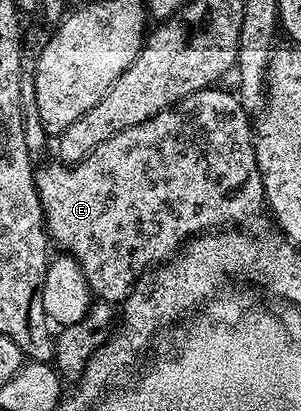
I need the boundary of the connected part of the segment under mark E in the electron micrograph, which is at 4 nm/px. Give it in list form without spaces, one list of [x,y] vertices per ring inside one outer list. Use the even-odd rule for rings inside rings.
[[[222,86],[205,88],[188,98],[184,98],[172,108],[166,108],[160,114],[140,122],[136,126],[128,126],[126,130],[120,130],[118,134],[112,134],[108,142],[100,142],[89,156],[77,164],[64,164],[53,162],[39,167],[34,174],[34,184],[38,187],[38,197],[42,203],[42,219],[46,222],[46,230],[51,241],[59,244],[61,251],[67,256],[74,257],[86,276],[86,281],[91,293],[108,303],[117,305],[126,299],[134,283],[143,272],[161,265],[171,259],[189,241],[207,230],[222,230],[227,226],[246,226],[253,216],[264,212],[266,204],[266,191],[260,178],[260,170],[254,153],[254,134],[252,131],[252,120],[248,115],[242,101],[238,99],[233,91],[225,92]]]

